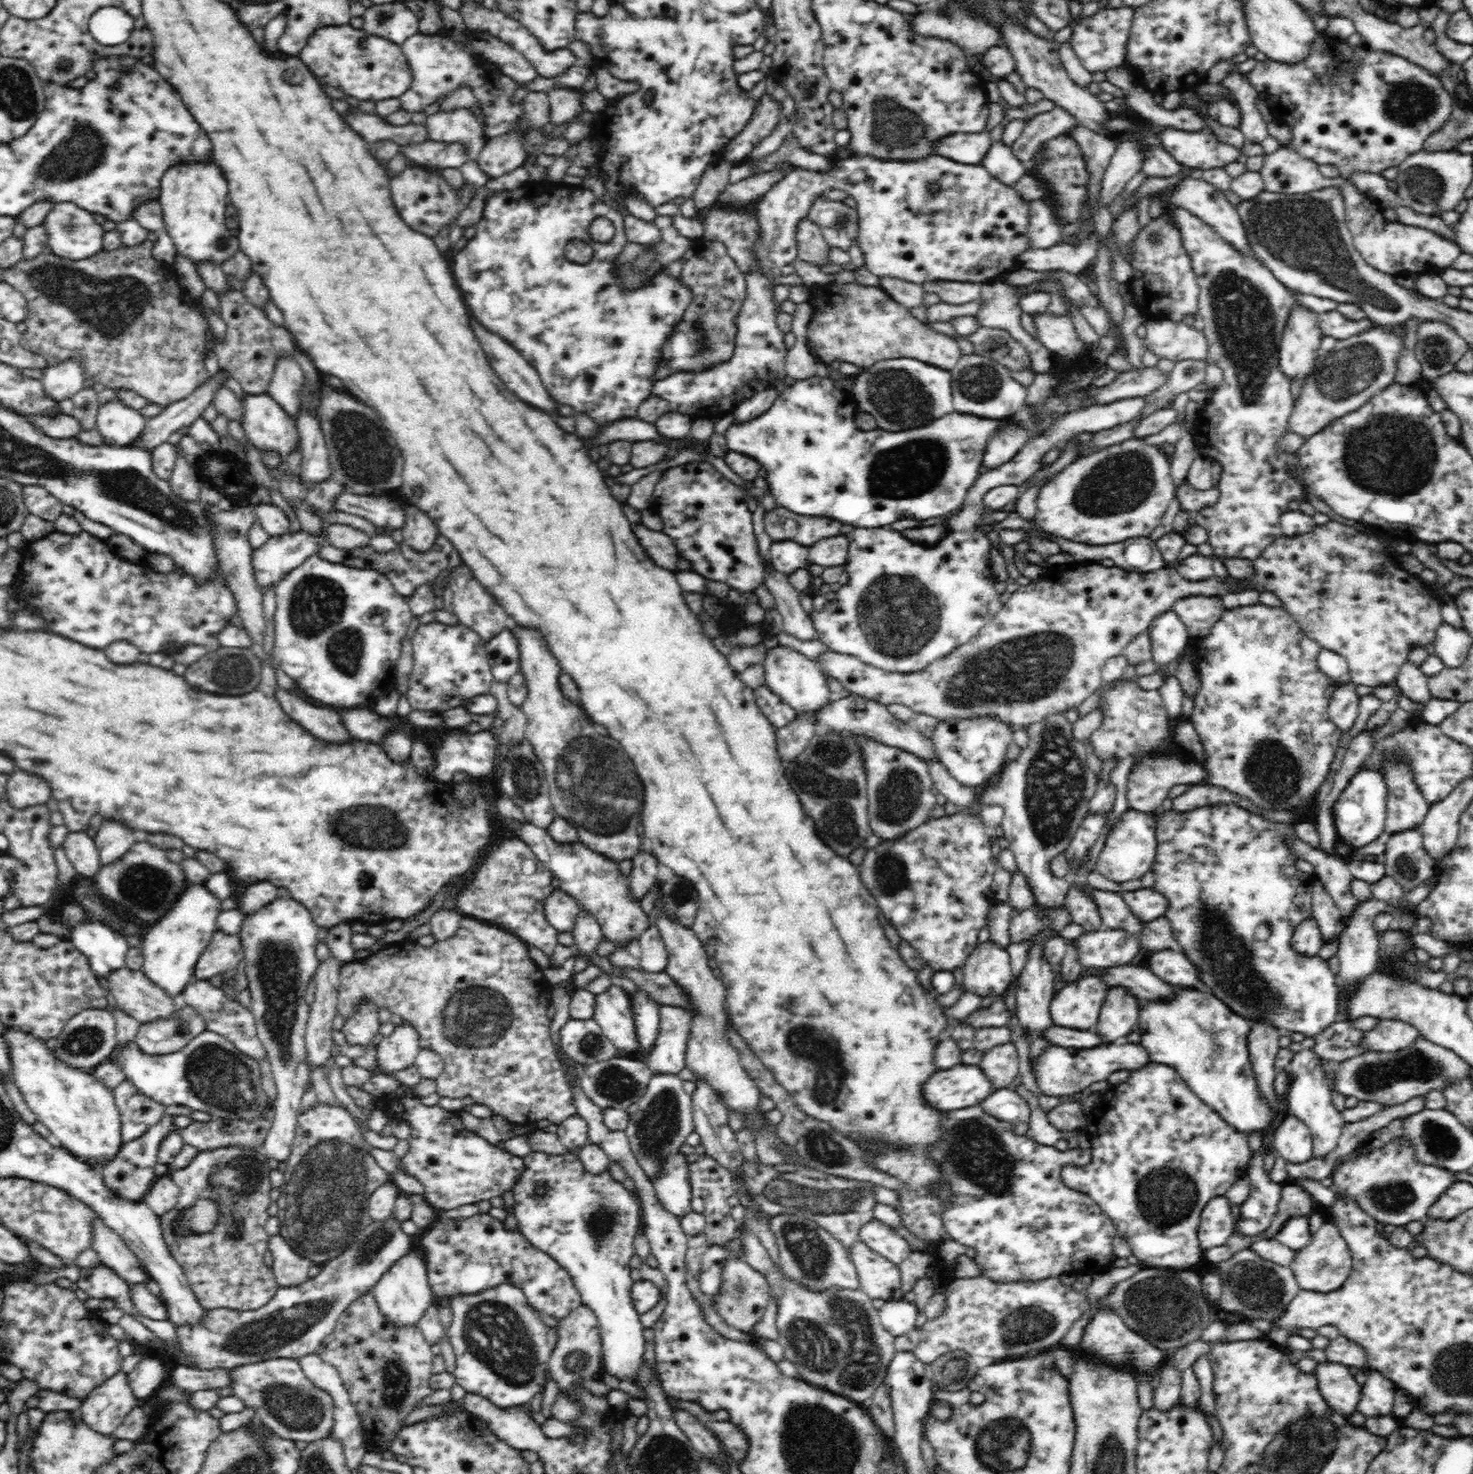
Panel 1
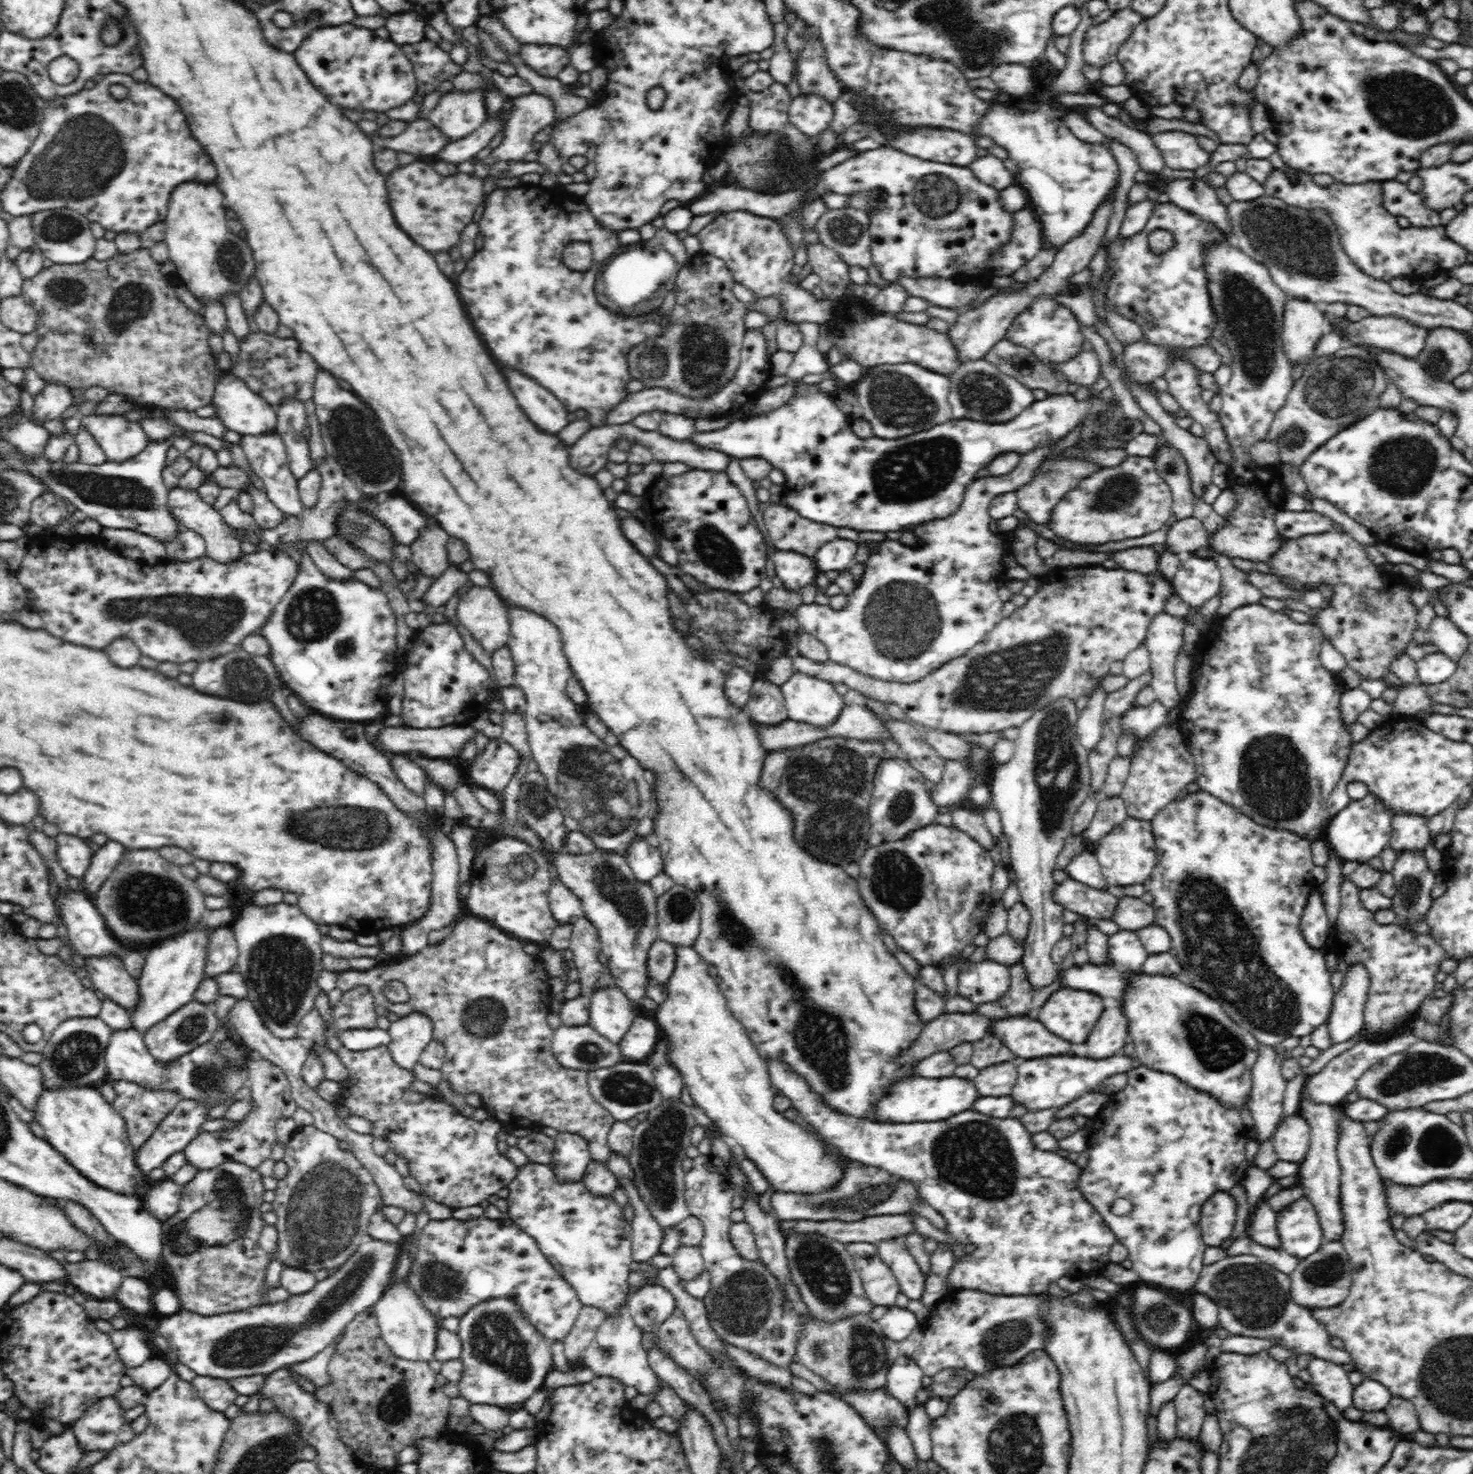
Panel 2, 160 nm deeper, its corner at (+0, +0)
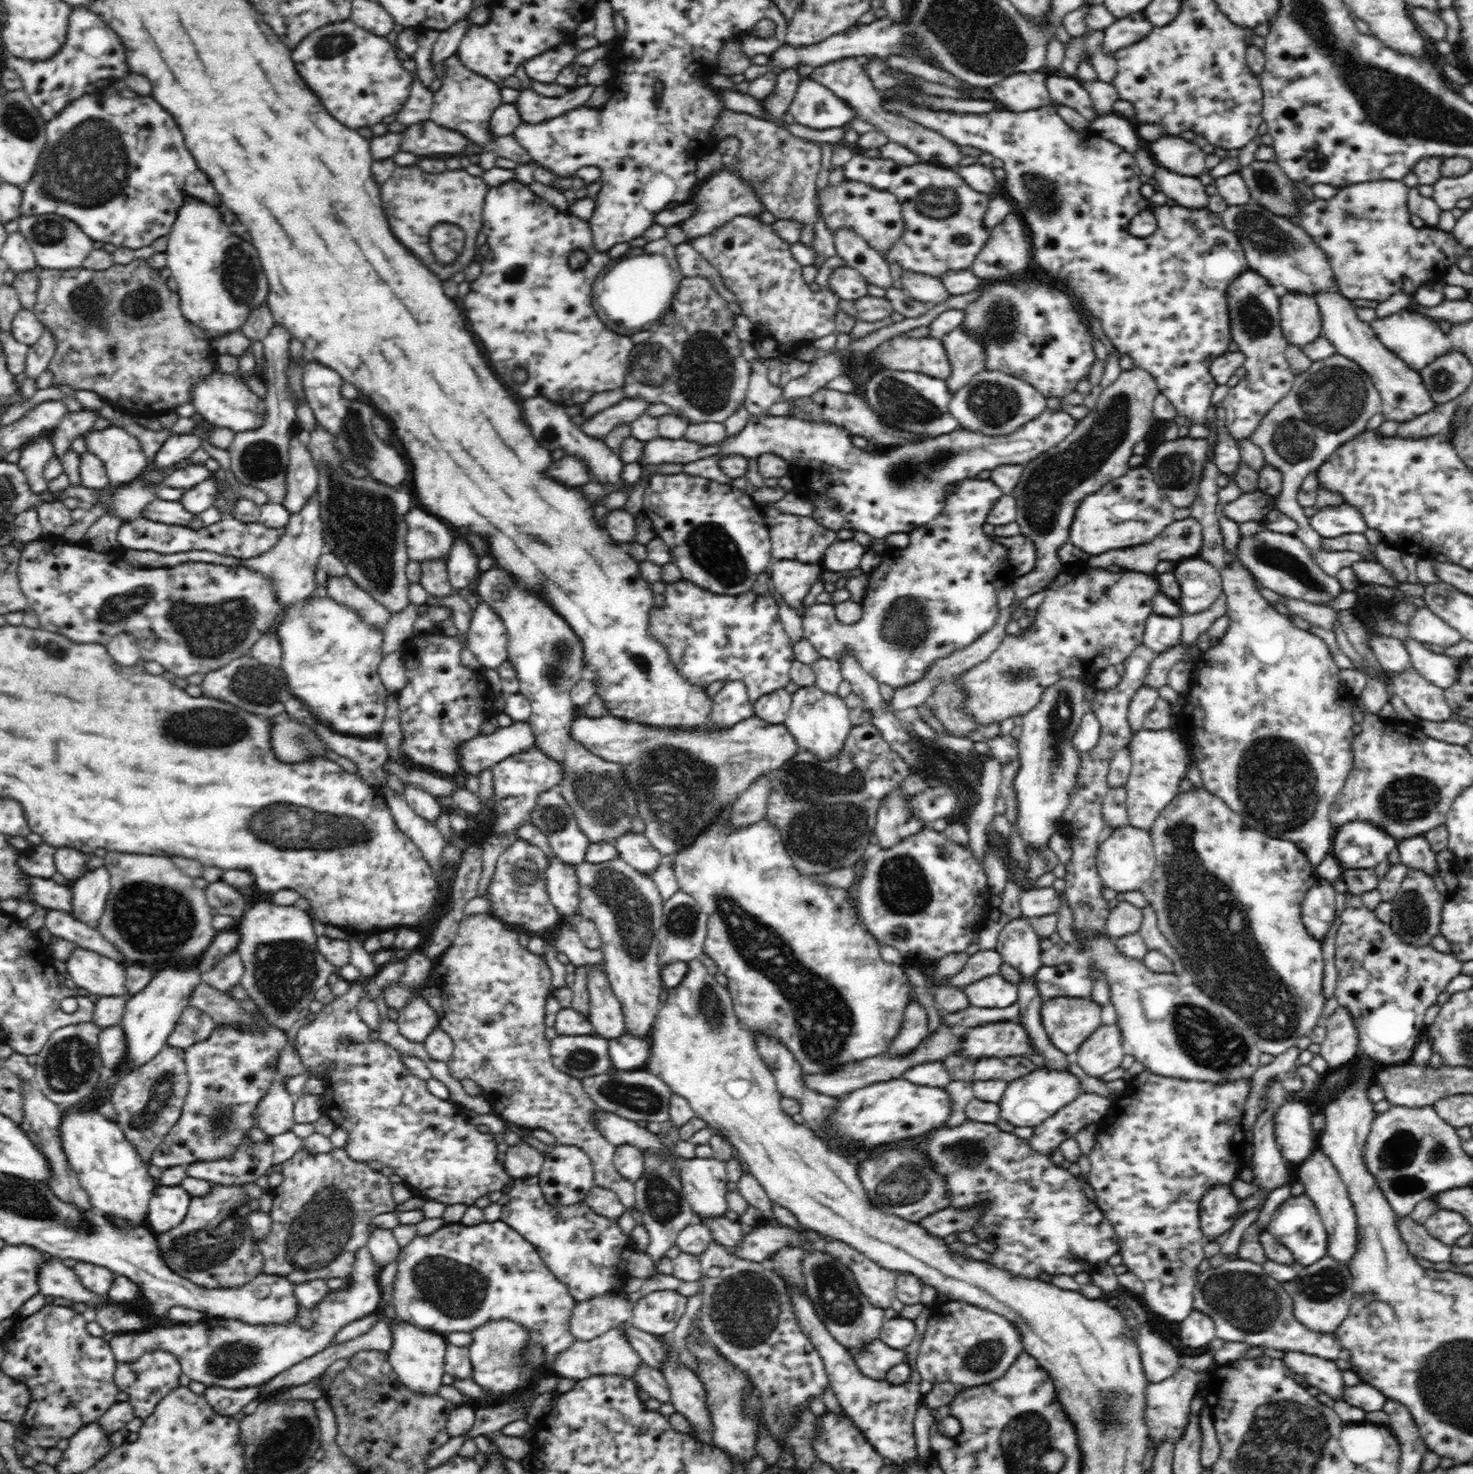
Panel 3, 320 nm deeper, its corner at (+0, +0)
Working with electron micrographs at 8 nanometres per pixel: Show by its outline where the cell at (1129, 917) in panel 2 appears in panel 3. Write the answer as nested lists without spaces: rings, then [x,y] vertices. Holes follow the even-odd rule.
[[[1128,899],[1120,901],[1111,909],[1105,927],[1110,936],[1122,937],[1138,933],[1143,921],[1142,909],[1134,906]]]

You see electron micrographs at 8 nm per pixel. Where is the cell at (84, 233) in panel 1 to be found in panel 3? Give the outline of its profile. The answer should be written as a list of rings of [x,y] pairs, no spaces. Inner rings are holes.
[[[40,214],[32,216],[20,216],[20,235],[26,239],[28,247],[34,253],[37,267],[46,270],[68,270],[82,266],[82,262],[95,250],[94,240],[90,239],[78,224],[72,219],[66,219],[64,215]]]

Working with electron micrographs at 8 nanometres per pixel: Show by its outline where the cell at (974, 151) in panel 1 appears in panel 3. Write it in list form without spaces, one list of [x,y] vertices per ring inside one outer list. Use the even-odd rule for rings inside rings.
[[[855,57],[843,58],[819,67],[814,67],[808,78],[827,86],[838,98],[844,99],[852,109],[856,110],[856,117],[874,125],[876,130],[889,138],[889,142],[898,143],[912,153],[916,152],[924,163],[946,165],[948,168],[956,168],[957,162],[963,157],[961,146],[951,140],[940,136],[938,131],[926,128],[909,118],[899,114],[888,112],[883,106],[884,102],[876,87],[872,85],[866,69],[862,66],[862,60]]]

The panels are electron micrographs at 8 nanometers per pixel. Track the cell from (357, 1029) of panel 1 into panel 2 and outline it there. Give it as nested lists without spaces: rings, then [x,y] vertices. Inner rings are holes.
[[[362,985],[346,991],[340,1001],[330,1007],[332,1018],[325,1025],[326,1046],[335,1050],[349,1070],[348,1077],[339,1082],[336,1104],[346,1106],[354,1116],[372,1122],[371,1134],[385,1138],[390,1150],[406,1158],[409,1176],[420,1183],[422,1192],[432,1201],[452,1210],[480,1205],[492,1194],[508,1187],[520,1169],[496,1147],[496,1136],[503,1124],[491,1117],[476,1121],[461,1115],[453,1105],[434,1094],[414,1092],[410,1084],[416,1079],[415,1073],[398,1066],[387,1047],[368,1050],[343,1048],[337,1040],[340,1031],[377,1026],[376,1005],[370,989]],[[408,1122],[412,1122],[412,1128],[408,1128]]]

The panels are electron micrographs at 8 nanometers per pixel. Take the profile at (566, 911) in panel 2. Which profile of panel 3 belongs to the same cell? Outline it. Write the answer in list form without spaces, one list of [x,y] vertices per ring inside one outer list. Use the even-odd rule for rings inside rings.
[[[555,854],[545,870],[545,879],[550,902],[559,916],[566,919],[578,913],[580,897],[574,865],[563,863]]]

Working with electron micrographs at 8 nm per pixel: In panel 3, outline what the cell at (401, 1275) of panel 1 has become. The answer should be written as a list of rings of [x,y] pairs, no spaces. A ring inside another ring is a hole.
[[[407,1320],[392,1324],[392,1326],[394,1328],[389,1330],[391,1346],[387,1358],[396,1371],[398,1378],[414,1391],[438,1394],[440,1386],[442,1386],[442,1376],[445,1374],[444,1356],[447,1344],[445,1337],[438,1336],[437,1332],[426,1332],[426,1329],[410,1324]]]

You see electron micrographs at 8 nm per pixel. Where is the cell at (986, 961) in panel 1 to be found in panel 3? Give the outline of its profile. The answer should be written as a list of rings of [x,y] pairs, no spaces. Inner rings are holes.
[[[999,973],[994,974],[993,976],[988,976],[983,980],[974,982],[970,986],[964,988],[964,993],[968,997],[970,1004],[975,1007],[982,1008],[1006,1008],[1010,1004],[1014,1004],[1018,1000],[1017,995],[1017,985],[1012,982],[1008,982],[1000,975]]]

